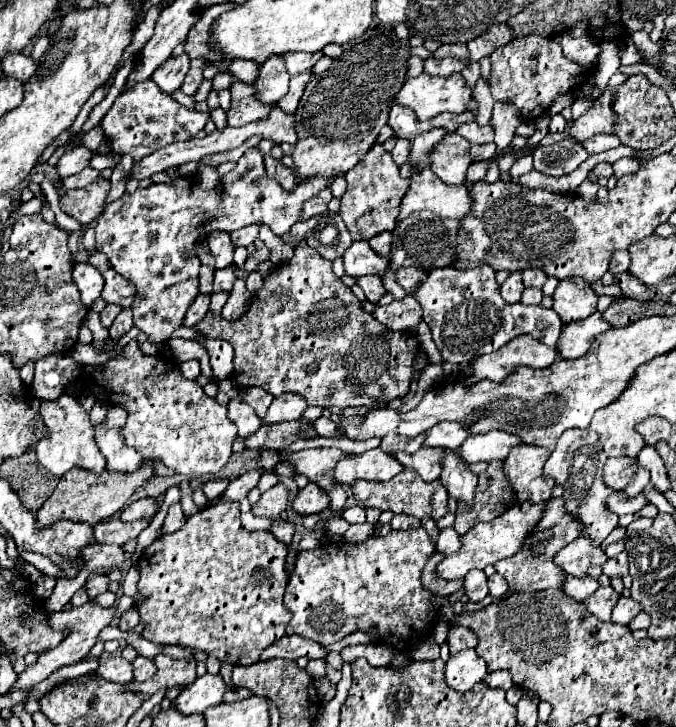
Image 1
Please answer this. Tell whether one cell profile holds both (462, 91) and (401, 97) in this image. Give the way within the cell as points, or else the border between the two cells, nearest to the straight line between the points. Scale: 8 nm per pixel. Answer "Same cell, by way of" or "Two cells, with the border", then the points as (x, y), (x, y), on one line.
Same cell, by way of (408, 90)

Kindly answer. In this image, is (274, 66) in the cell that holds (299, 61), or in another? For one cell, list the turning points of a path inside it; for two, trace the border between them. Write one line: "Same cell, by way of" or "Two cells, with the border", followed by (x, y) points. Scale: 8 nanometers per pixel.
Two cells, with the border (281, 55), (282, 60), (284, 60), (286, 68), (288, 69), (288, 72), (291, 74), (291, 77), (293, 79)

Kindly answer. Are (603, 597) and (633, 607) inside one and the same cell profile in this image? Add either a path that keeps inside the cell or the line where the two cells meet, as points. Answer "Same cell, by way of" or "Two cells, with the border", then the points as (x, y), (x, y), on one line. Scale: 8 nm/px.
Two cells, with the border (611, 621), (612, 610), (614, 609), (614, 606), (616, 606), (616, 604), (618, 603), (618, 600), (620, 599), (621, 595)

